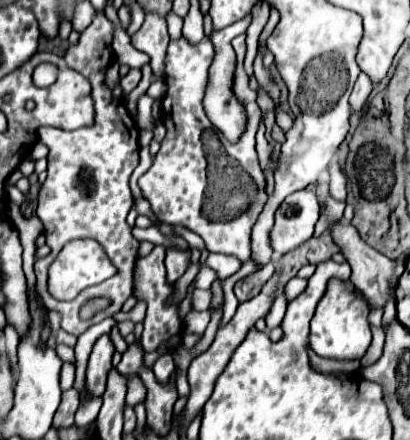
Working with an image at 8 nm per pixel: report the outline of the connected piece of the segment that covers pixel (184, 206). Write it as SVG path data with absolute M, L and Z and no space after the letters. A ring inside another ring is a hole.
M245 34L237 36L233 42L235 54L237 54L237 74L235 74L235 96L245 104L249 122L247 130L241 136L237 144L229 144L225 138L221 142L225 144L225 150L231 158L237 158L239 166L255 180L257 184L257 196L255 200L237 216L229 220L219 220L213 222L205 216L203 204L205 204L205 190L207 190L207 160L203 156L203 146L201 146L201 134L205 130L211 130L211 122L203 118L203 86L207 84L207 68L211 66L213 60L213 46L209 44L207 38L203 38L199 44L191 44L185 36L179 40L169 40L167 56L165 56L165 84L167 84L167 94L163 98L163 124L167 128L167 134L161 142L161 150L157 152L151 168L139 178L139 186L143 190L143 196L149 200L151 210L159 218L159 222L170 225L181 225L189 230L193 230L203 238L205 246L209 252L219 252L227 256L235 256L241 264L249 260L249 236L251 236L251 226L255 224L267 194L265 194L265 176L259 168L257 152L255 152L255 134L259 130L259 124L263 120L261 108L257 106L257 94L249 88L249 76L243 70L243 60L245 60Z

